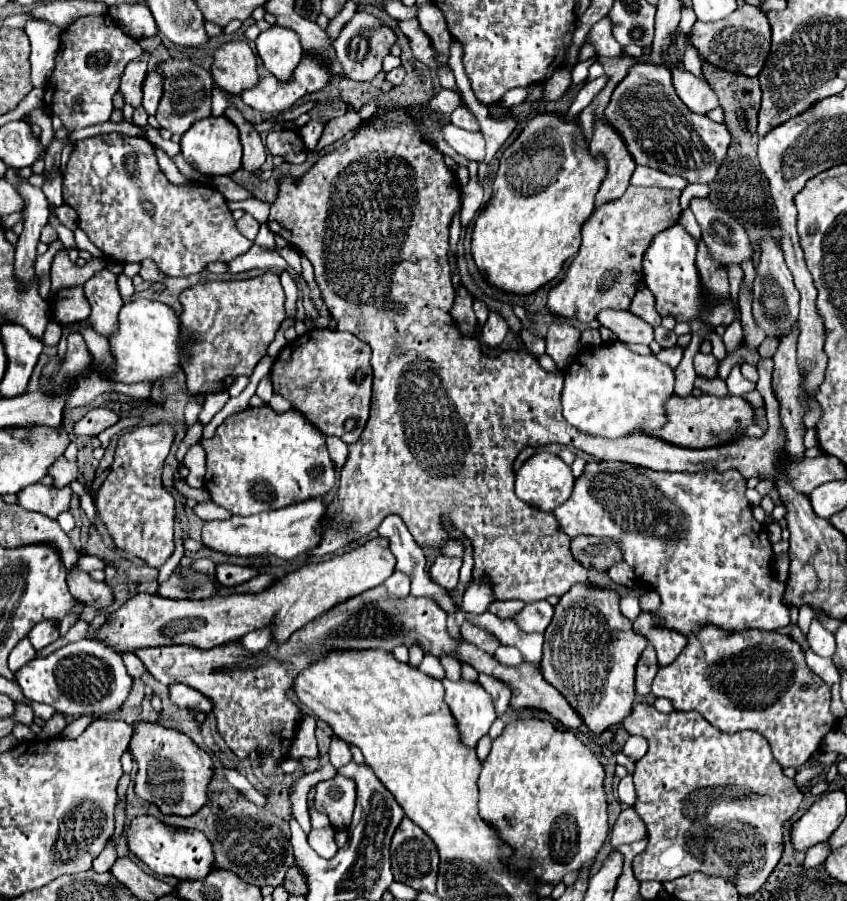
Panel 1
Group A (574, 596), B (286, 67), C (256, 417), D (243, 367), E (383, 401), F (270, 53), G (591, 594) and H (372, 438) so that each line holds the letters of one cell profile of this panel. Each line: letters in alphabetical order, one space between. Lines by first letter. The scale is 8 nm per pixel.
A G
B F
C
D
E H

